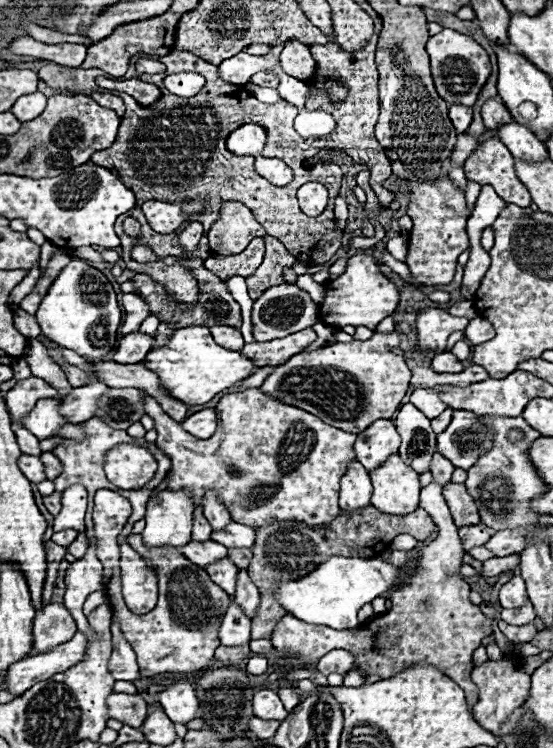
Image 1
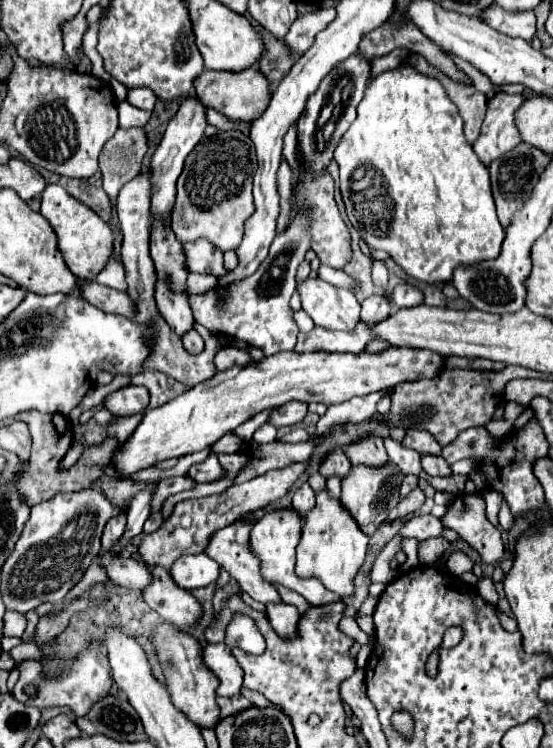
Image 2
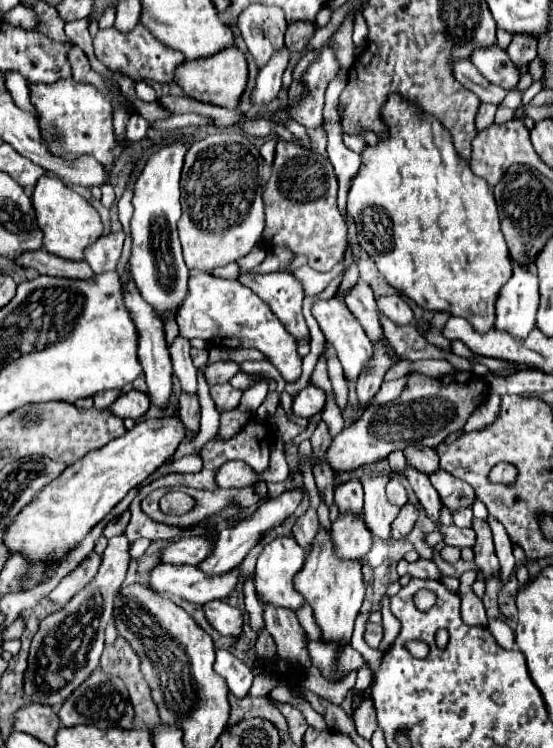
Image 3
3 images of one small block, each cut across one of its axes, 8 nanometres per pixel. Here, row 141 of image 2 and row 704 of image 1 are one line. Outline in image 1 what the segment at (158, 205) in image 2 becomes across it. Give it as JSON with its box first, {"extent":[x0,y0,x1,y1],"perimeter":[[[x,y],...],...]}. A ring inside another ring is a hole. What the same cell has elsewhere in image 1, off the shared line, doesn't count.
{"extent":[160,682,200,724],"perimeter":[[[176,682],[166,686],[166,690],[160,692],[160,704],[170,720],[176,724],[188,724],[190,720],[198,718],[200,700],[194,692],[194,686],[188,682]]]}

